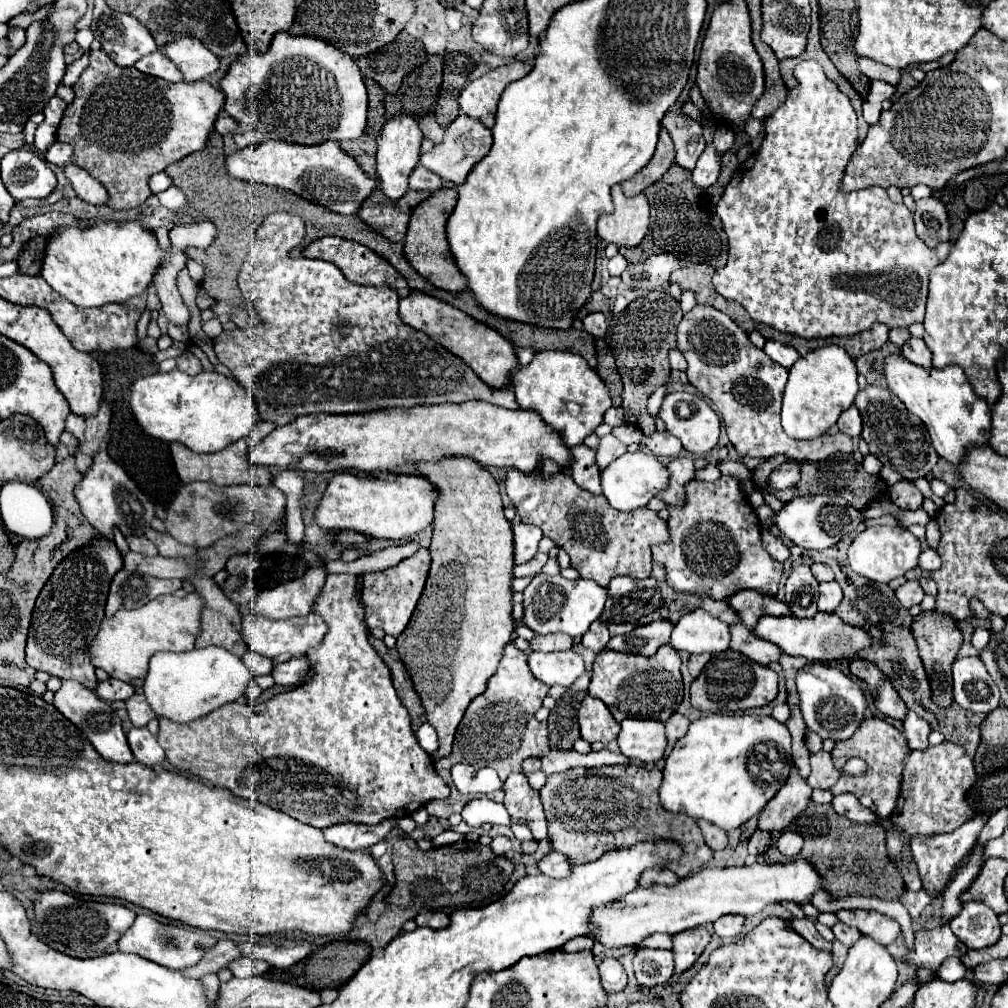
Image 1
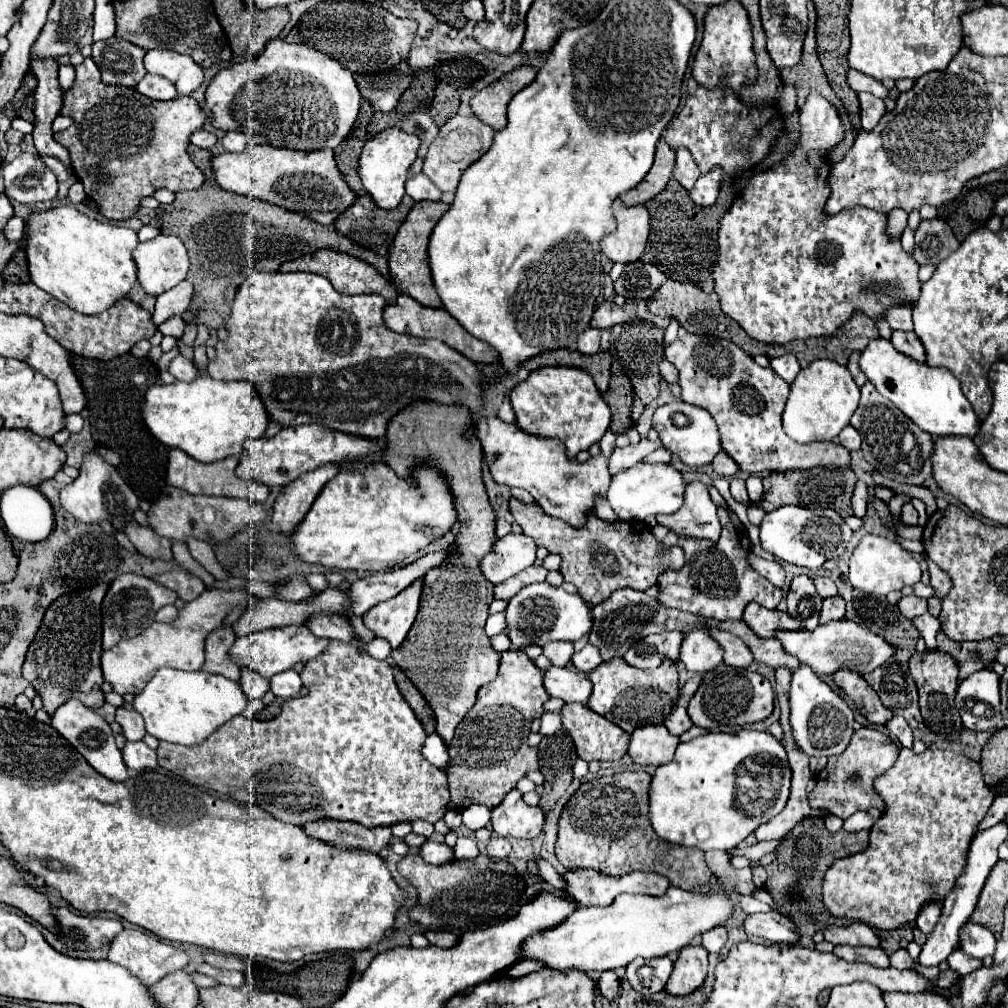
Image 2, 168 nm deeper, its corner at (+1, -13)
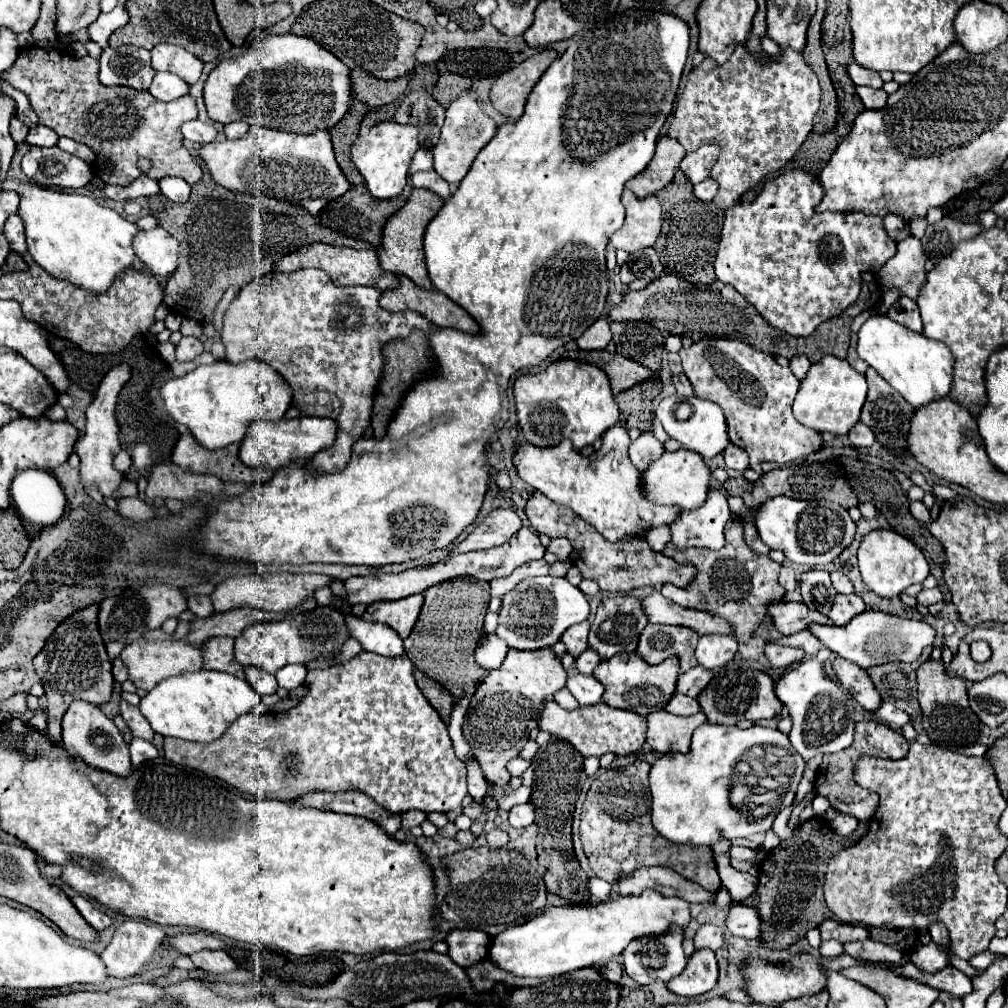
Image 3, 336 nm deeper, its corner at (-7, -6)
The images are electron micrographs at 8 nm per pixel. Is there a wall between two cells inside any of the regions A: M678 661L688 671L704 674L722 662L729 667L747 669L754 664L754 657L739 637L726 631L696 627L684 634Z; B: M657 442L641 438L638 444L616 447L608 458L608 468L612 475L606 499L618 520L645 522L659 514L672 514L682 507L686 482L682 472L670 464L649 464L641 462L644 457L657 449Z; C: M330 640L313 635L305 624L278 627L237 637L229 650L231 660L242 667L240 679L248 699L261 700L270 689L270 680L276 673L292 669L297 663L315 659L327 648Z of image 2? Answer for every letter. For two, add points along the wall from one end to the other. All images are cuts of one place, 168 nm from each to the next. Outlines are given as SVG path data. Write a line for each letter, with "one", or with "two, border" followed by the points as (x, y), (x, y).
A: two, border (708, 631), (722, 648), (724, 661)
B: two, border (640, 462), (626, 469), (612, 476)
C: two, border (242, 667), (244, 665), (248, 666), (269, 680)

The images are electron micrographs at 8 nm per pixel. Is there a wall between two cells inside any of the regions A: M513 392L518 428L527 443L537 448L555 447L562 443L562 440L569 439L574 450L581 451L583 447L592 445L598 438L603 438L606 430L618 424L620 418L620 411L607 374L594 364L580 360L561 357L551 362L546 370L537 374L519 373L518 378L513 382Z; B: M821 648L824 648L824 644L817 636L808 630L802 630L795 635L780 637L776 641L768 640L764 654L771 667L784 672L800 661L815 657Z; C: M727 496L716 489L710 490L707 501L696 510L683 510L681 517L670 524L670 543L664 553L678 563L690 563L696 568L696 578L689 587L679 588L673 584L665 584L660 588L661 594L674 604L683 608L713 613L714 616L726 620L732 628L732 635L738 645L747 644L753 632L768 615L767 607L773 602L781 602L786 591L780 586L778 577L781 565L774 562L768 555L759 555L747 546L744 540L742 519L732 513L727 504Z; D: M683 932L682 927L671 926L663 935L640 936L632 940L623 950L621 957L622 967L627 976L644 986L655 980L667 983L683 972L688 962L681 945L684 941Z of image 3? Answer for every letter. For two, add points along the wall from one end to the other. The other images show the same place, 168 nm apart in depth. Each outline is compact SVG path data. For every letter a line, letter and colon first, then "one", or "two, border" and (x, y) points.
A: one
B: two, border (775, 642), (785, 646), (799, 647), (803, 651), (805, 658)
C: two, border (731, 512), (723, 528), (724, 544), (720, 548), (689, 547), (679, 551), (669, 543)
D: one

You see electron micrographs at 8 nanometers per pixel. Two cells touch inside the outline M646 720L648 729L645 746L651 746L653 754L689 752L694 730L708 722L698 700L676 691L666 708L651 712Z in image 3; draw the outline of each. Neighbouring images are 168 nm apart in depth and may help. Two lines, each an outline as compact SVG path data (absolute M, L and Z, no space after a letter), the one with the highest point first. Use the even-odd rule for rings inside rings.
M675 691L674 696L671 696L671 700L667 702L664 709L670 714L676 714L676 716L691 716L700 712L701 706L699 706L698 700Z
M665 709L651 712L646 720L648 729L645 746L651 746L653 754L689 752L694 730L708 722L707 715L702 711L691 716L676 716Z

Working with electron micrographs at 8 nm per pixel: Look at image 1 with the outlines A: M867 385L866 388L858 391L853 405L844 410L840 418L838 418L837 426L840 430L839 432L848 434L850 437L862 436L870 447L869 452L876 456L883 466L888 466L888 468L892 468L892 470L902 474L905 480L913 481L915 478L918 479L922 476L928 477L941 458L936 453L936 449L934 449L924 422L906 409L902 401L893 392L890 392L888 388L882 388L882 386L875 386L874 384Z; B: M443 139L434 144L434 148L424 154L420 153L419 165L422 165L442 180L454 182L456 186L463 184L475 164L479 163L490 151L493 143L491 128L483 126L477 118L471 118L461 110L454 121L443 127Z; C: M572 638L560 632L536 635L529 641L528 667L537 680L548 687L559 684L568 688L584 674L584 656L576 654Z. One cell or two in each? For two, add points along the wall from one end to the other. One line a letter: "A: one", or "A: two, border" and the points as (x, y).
A: two, border (853, 404), (861, 418), (861, 435)
B: one
C: two, border (574, 648), (553, 651), (531, 651)

